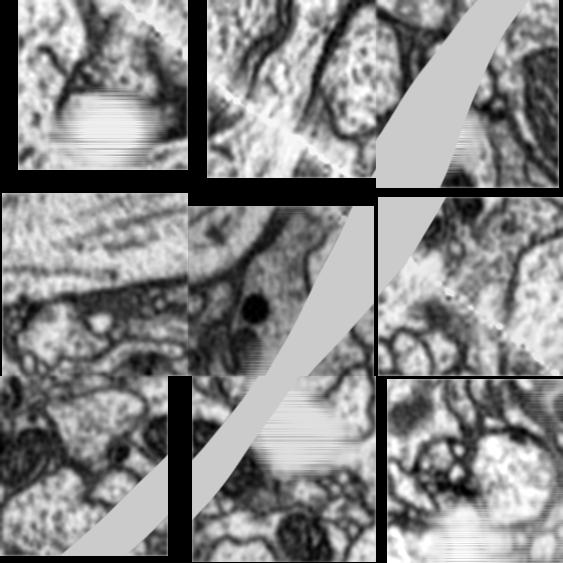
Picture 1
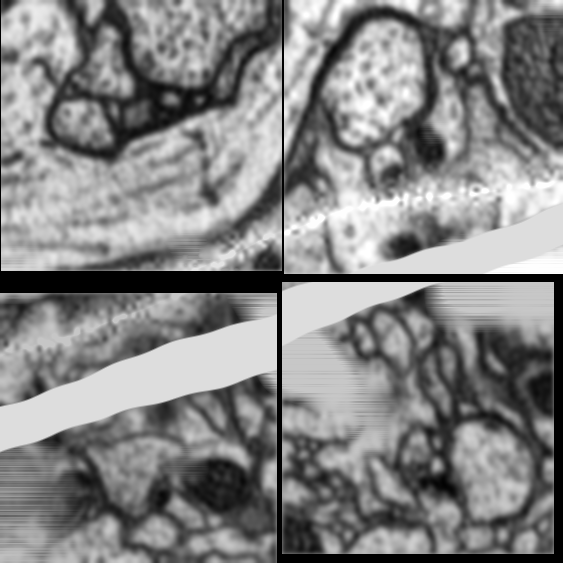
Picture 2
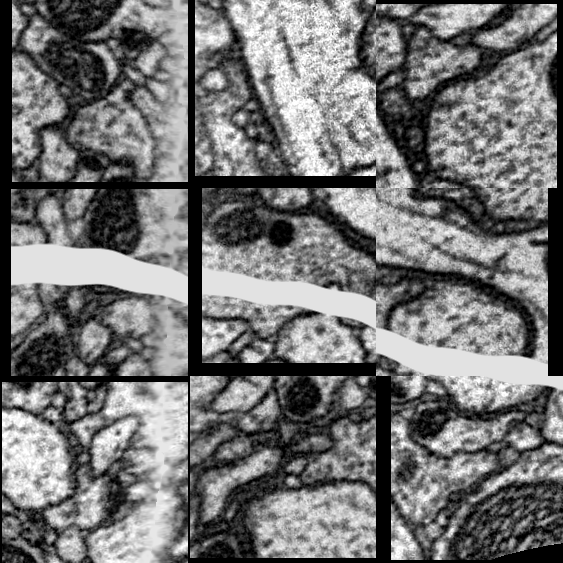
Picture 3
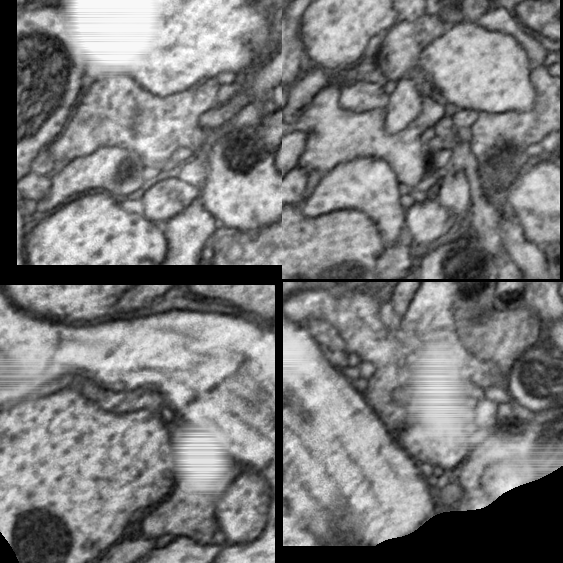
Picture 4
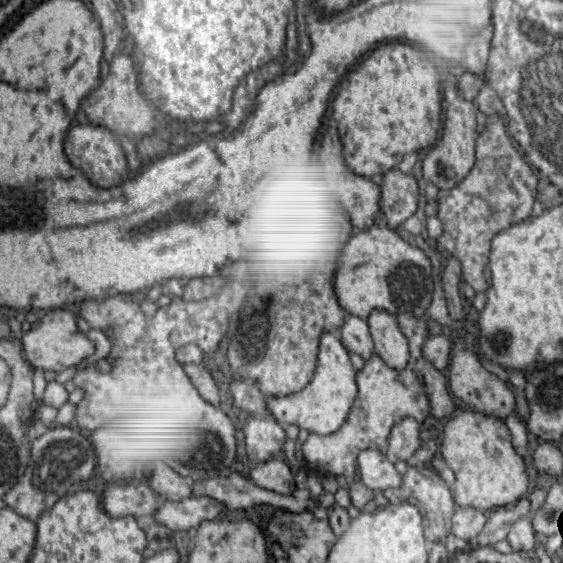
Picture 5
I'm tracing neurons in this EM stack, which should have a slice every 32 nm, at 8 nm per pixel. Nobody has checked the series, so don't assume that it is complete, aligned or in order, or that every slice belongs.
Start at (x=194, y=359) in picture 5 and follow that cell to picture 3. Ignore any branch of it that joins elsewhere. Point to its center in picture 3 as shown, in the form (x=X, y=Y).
(x=203, y=154)

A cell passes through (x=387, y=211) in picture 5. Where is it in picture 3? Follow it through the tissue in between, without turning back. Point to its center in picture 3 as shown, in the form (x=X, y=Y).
(x=404, y=383)

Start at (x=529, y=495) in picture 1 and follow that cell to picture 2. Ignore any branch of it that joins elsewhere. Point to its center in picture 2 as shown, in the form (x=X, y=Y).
(x=497, y=471)

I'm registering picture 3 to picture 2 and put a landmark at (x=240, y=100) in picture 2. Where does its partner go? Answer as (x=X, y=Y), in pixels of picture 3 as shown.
(x=415, y=204)

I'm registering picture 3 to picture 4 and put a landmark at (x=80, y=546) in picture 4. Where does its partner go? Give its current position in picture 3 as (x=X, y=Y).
(x=543, y=59)

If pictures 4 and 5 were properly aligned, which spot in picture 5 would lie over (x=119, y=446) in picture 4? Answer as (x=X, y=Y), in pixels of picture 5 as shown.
(x=208, y=70)

